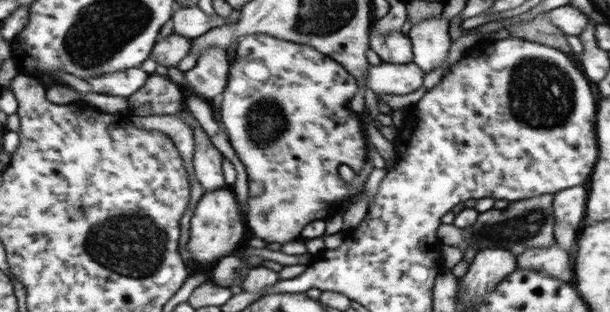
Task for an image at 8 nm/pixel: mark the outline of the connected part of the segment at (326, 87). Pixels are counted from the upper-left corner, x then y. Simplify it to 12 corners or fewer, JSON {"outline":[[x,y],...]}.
{"outline":[[241,37],[216,101],[255,237],[289,243],[361,173],[356,78]]}

